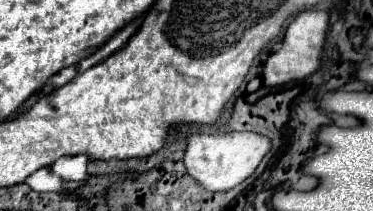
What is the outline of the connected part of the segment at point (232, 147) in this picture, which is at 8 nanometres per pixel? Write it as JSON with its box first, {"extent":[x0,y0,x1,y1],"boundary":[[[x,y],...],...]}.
{"extent":[183,133,271,191],"boundary":[[[219,133],[219,135],[191,135],[187,139],[183,165],[187,173],[201,183],[207,191],[227,191],[243,183],[255,167],[261,163],[265,153],[271,149],[271,141],[259,133]]]}

